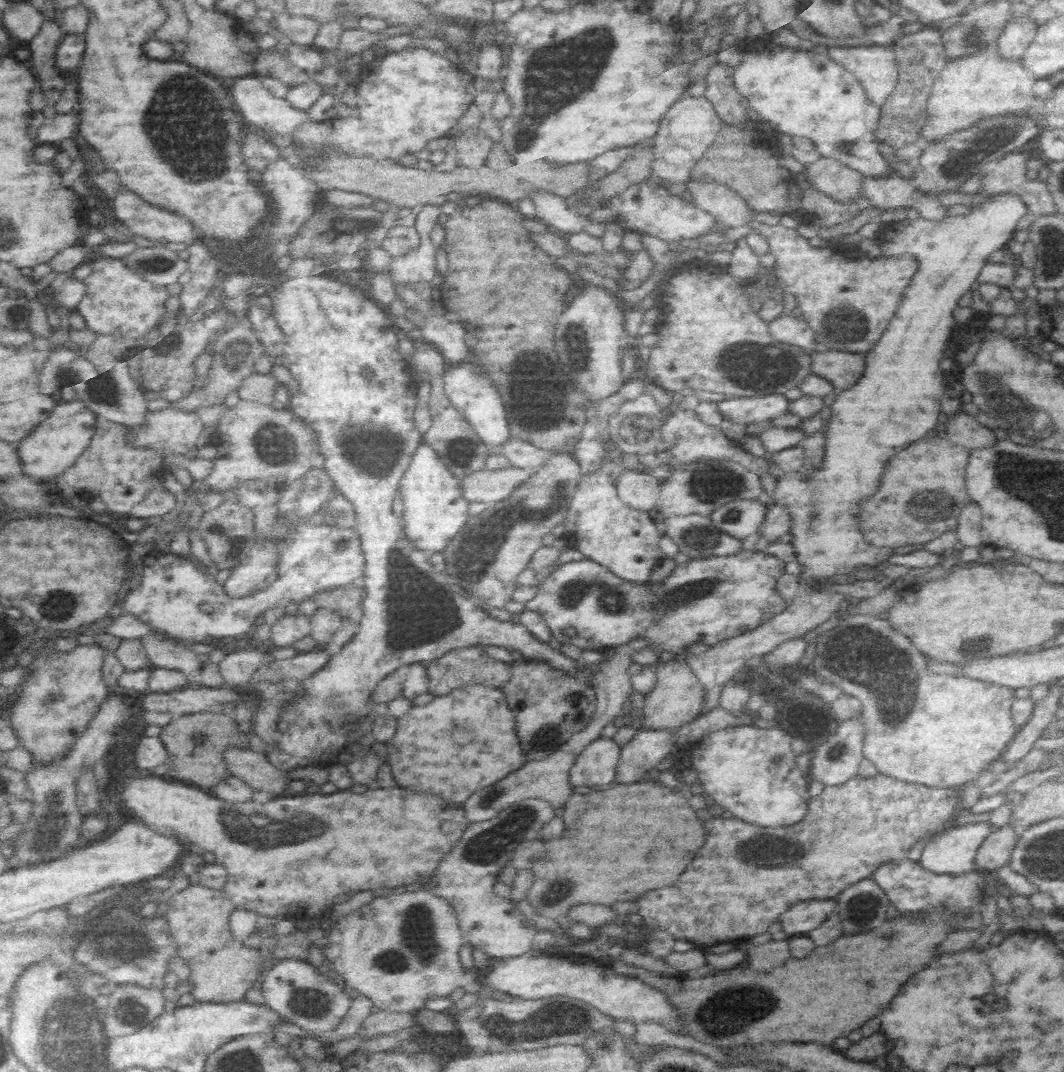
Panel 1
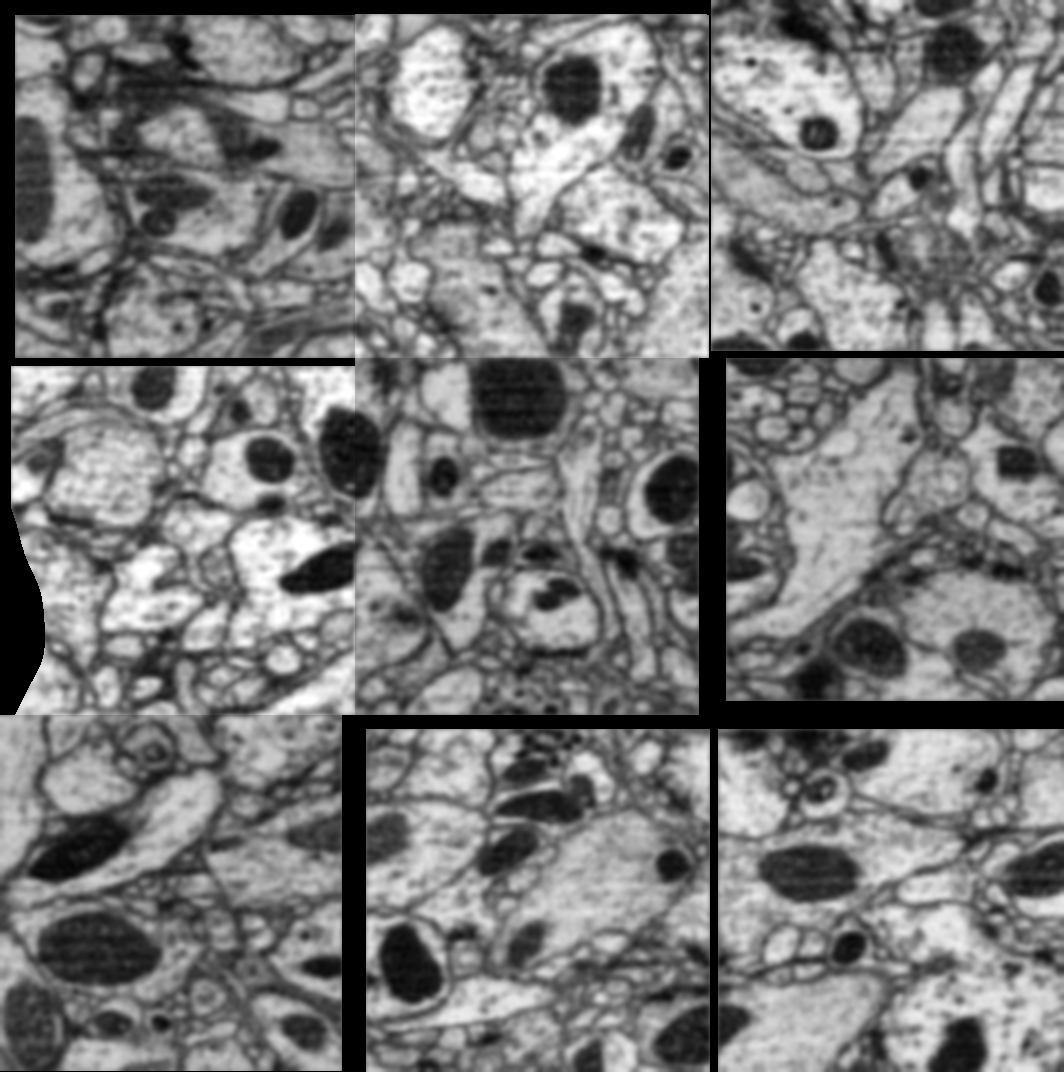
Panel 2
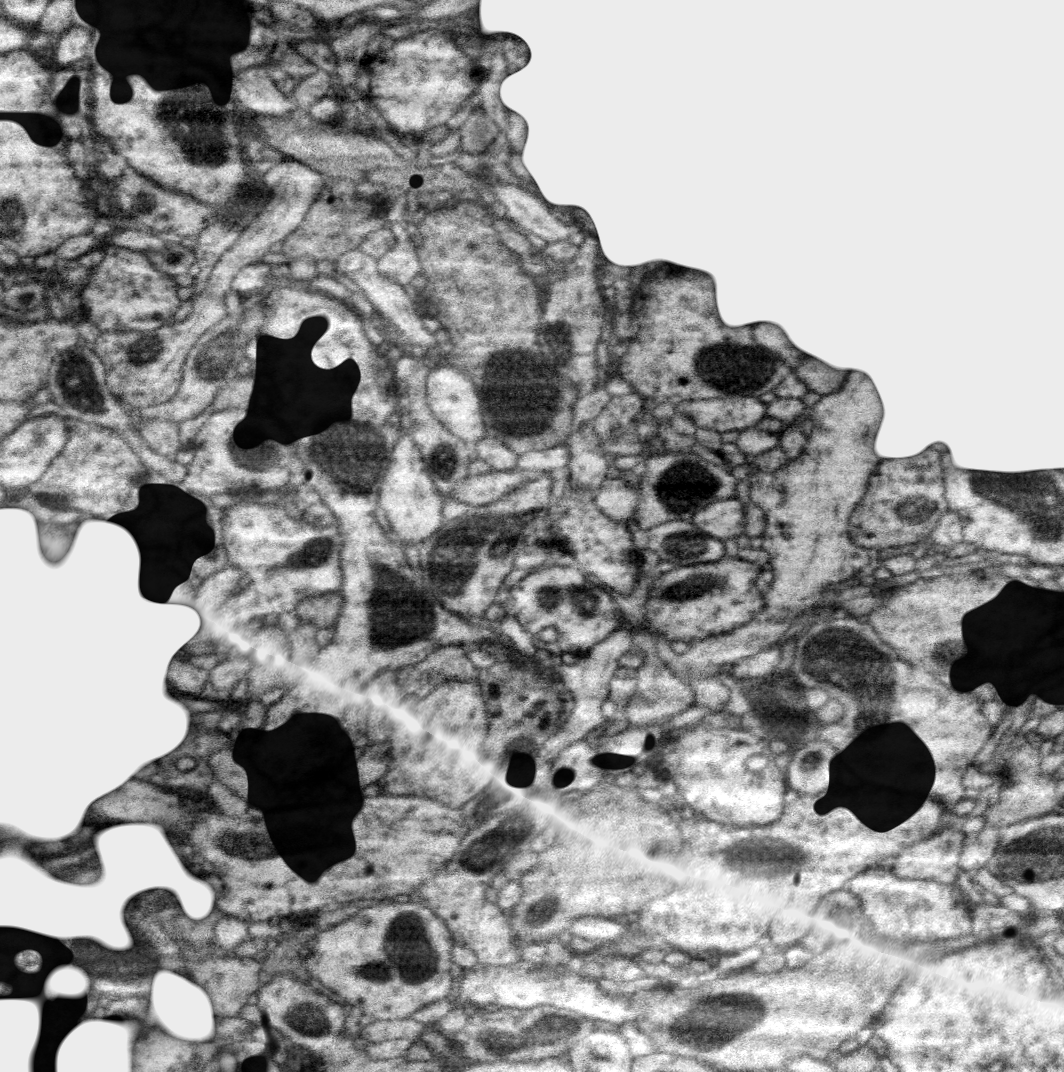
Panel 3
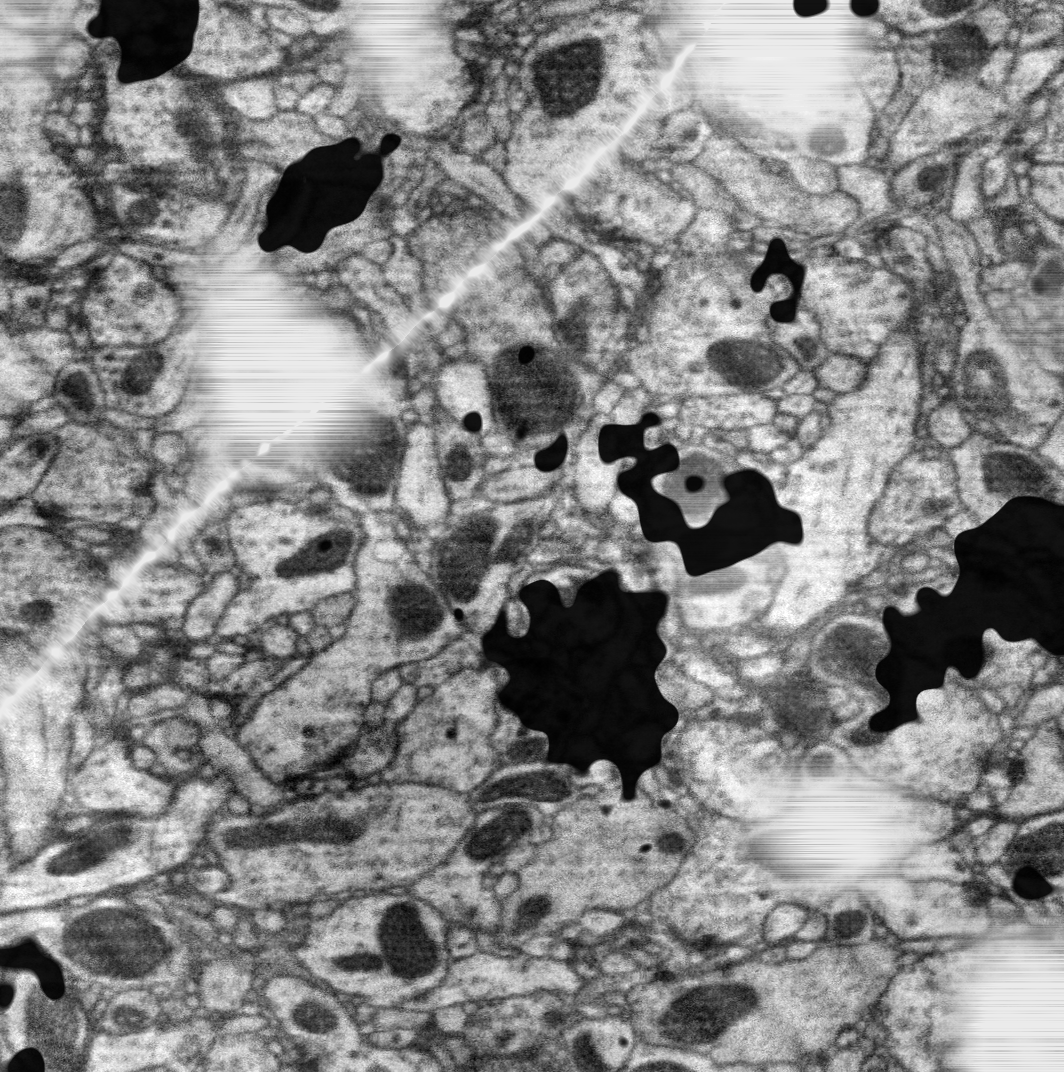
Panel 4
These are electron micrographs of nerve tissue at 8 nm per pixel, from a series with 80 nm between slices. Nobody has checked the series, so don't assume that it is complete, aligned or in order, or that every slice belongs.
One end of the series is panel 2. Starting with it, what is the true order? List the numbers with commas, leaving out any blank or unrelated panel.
2, 4, 3, 1

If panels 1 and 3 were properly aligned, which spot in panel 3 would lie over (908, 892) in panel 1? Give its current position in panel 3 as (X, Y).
(887, 896)

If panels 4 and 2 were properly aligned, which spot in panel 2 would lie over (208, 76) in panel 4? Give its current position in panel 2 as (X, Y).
(228, 84)

